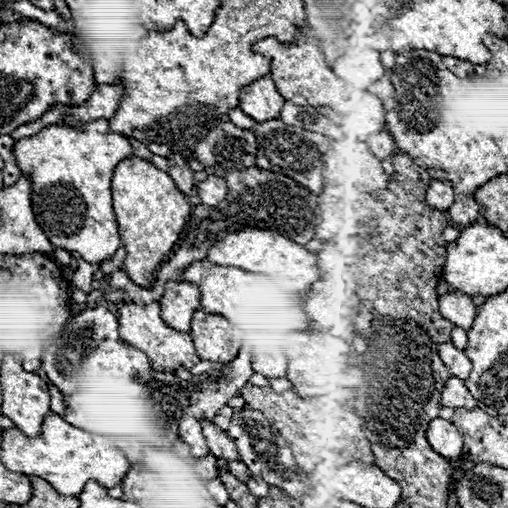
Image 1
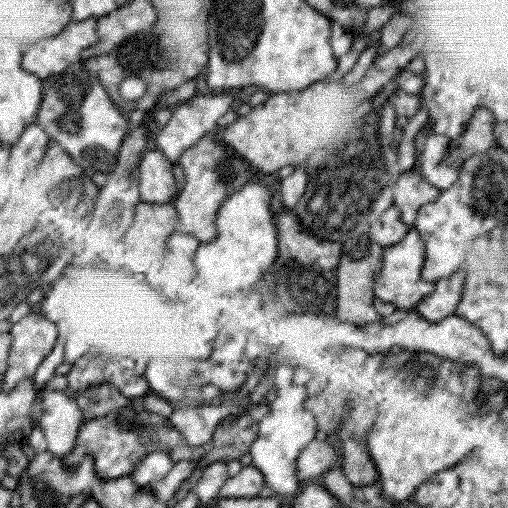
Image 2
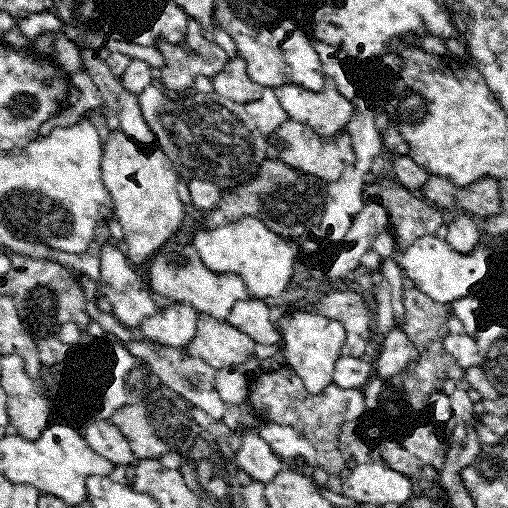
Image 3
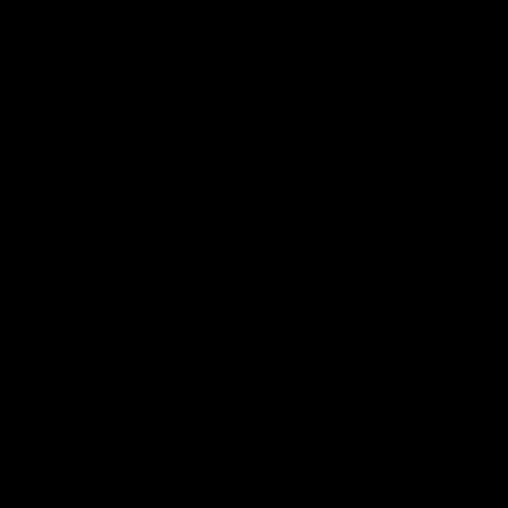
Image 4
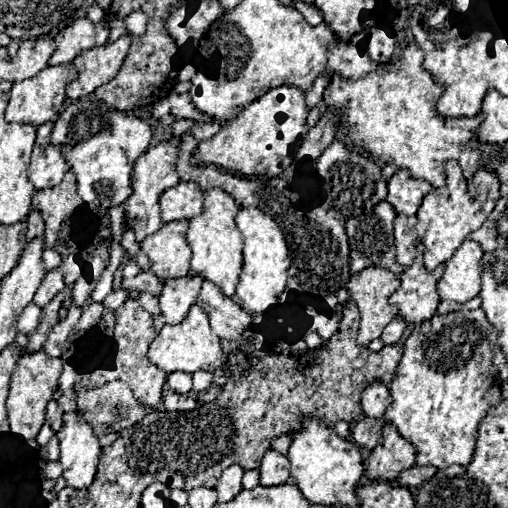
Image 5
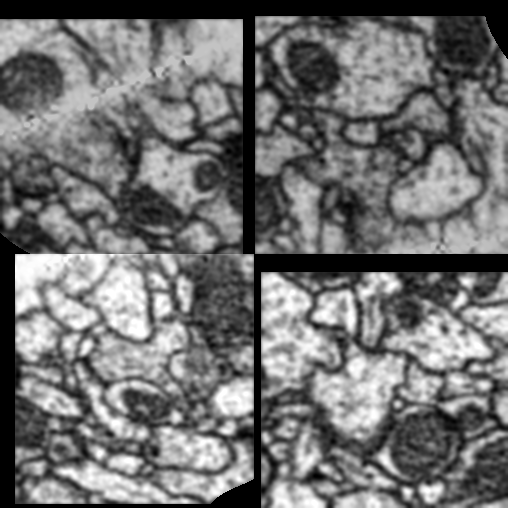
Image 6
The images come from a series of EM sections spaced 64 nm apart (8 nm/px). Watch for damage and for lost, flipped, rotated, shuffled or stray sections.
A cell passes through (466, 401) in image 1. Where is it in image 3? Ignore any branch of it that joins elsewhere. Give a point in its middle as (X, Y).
(475, 376)

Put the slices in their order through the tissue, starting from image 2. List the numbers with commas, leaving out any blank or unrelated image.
2, 3, 6, 5, 1

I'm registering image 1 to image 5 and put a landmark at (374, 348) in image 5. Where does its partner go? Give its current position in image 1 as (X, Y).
(388, 173)

